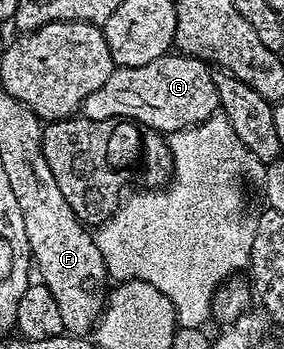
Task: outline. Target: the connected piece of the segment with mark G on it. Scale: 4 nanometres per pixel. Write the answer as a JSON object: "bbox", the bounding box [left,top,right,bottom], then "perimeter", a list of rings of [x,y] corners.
{"bbox":[83,53,220,133],"perimeter":[[[179,53],[158,57],[158,61],[150,61],[150,65],[116,67],[110,77],[106,77],[102,89],[84,98],[83,118],[94,121],[130,119],[161,133],[197,127],[217,114],[220,105],[213,72],[208,70],[210,67],[205,60]]]}

